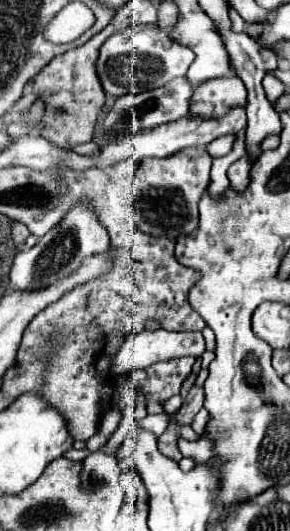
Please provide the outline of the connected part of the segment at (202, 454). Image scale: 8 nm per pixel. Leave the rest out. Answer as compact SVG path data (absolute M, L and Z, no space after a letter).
M201 436L201 440L197 440L197 442L187 442L187 440L181 438L179 440L179 450L183 452L183 456L191 454L195 464L203 464L205 460L211 458L211 442L205 436Z

